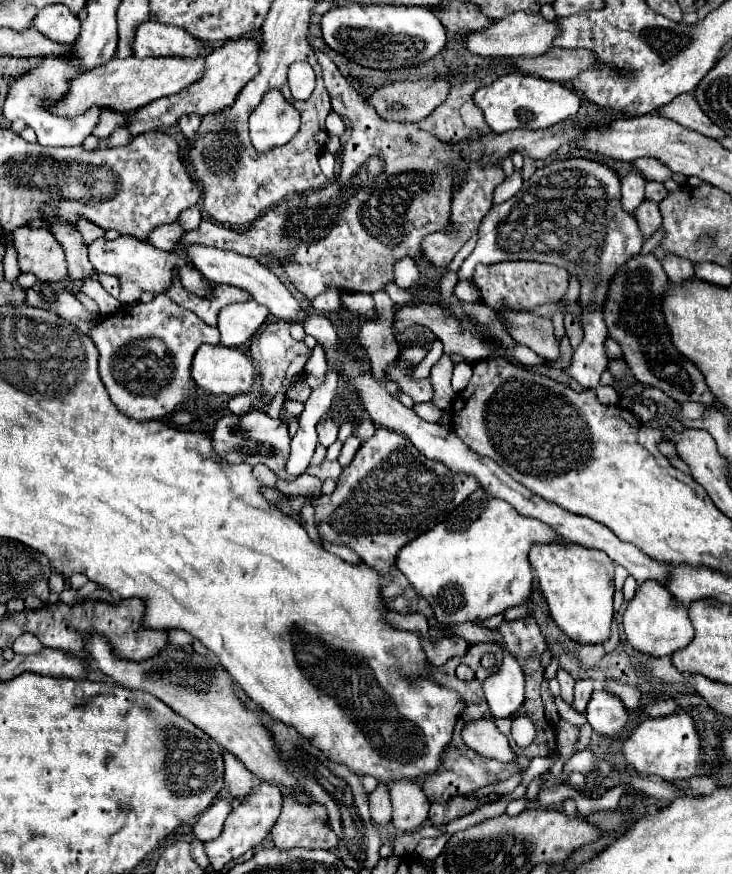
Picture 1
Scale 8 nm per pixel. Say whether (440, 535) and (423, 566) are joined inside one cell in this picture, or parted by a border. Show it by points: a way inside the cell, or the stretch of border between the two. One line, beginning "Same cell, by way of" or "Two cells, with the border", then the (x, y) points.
Same cell, by way of (434, 548), (427, 566)

